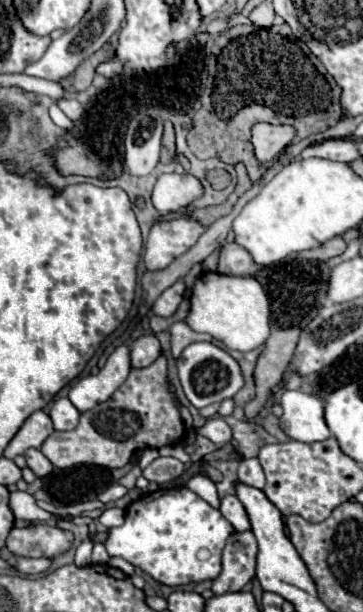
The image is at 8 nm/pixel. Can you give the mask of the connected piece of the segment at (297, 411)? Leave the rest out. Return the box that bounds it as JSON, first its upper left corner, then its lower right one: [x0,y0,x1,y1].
[281,390,331,442]

